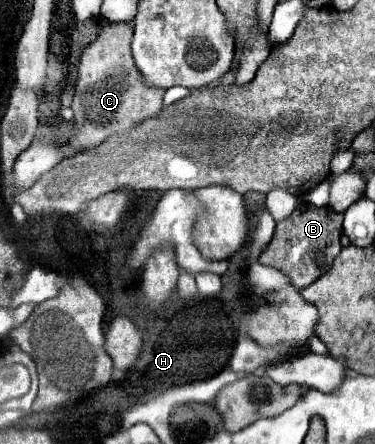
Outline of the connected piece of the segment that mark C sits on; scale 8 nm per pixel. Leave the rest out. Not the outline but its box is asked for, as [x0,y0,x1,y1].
[70,23,164,153]

